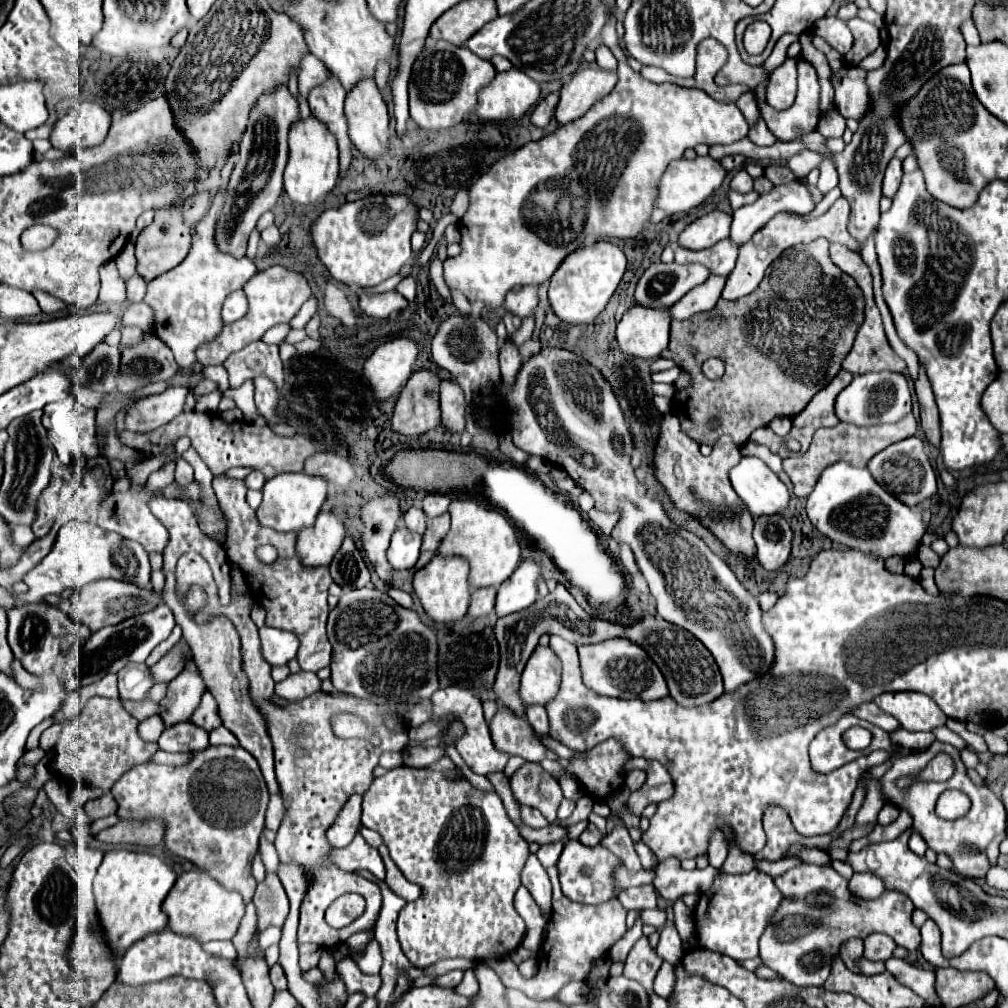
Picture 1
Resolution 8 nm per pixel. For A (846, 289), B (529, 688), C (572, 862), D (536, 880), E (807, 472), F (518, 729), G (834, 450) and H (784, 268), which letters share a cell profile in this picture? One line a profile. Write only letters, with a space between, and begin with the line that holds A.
A H
B
C
D
E G
F

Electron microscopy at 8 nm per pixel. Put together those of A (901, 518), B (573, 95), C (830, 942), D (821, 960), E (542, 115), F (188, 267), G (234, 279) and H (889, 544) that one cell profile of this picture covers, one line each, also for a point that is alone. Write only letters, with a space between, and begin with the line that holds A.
A H
B
C D
E
F G

